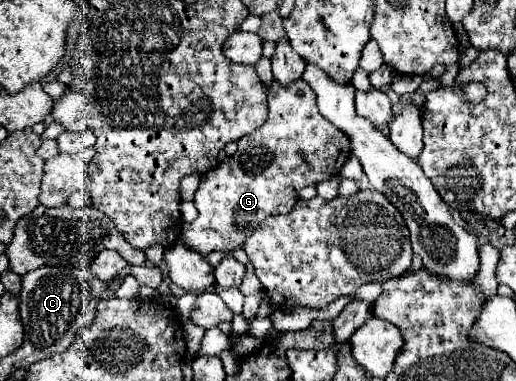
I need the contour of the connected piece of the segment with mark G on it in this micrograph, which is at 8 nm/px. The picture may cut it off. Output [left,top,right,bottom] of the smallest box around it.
[183,79,351,255]

